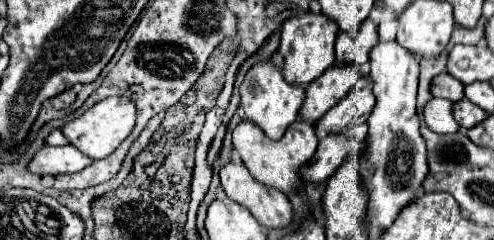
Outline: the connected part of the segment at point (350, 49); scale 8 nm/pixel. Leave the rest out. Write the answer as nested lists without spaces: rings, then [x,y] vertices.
[[[368,18],[358,34],[340,32],[336,40],[336,62],[338,64],[356,64],[362,66],[368,62],[370,50],[378,44],[378,30]]]

